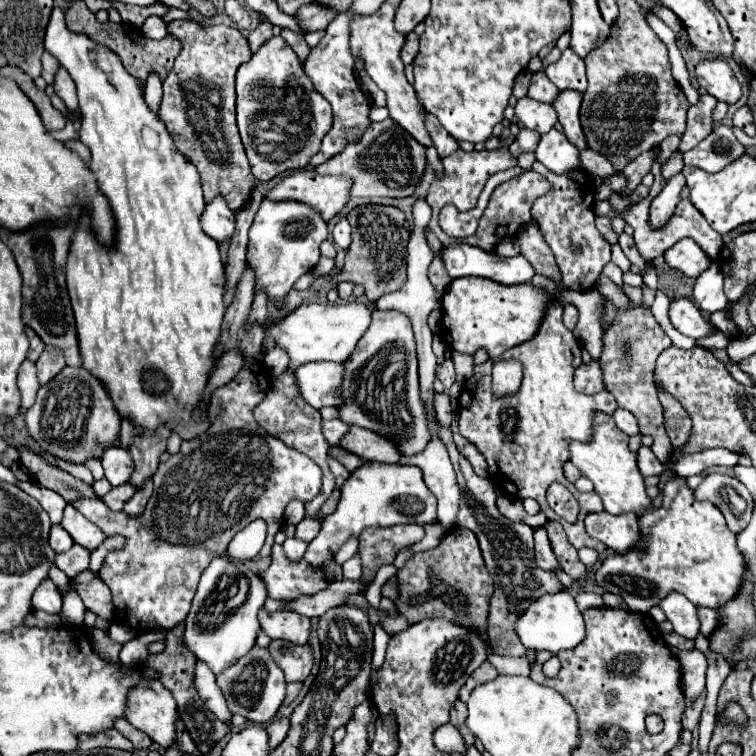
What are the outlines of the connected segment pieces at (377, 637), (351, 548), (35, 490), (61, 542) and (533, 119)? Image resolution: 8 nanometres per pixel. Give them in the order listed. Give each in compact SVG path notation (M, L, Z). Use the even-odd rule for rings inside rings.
M374 626L374 658L372 658L372 670L378 670L382 666L388 640L390 640L390 634L382 626Z
M352 538L352 540L348 540L348 544L344 544L344 548L340 548L340 552L334 556L334 560L338 564L344 564L346 560L350 560L356 554L356 550L358 550L358 538Z
M18 480L16 486L40 502L40 506L48 512L53 525L60 524L67 503L59 494L44 486L38 486L34 480L28 480L28 482Z
M52 526L50 528L50 548L60 554L60 552L66 552L72 548L72 538L68 536L68 532L64 532L62 526Z
M520 98L516 104L516 120L524 126L530 128L538 134L550 132L558 118L556 118L556 110L552 108L552 104L544 104L532 98Z

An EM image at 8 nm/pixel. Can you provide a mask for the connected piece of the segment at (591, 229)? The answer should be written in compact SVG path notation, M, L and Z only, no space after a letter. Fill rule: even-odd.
M534 162L534 172L542 174L550 182L550 190L540 196L532 206L532 218L540 224L540 232L544 234L544 240L548 242L560 272L562 282L568 290L590 290L596 286L596 278L600 276L602 268L610 262L610 244L600 236L600 232L594 226L594 190L596 184L584 170L566 172L566 174L554 174L548 168L544 168L540 162ZM580 246L580 252L574 252L572 248Z

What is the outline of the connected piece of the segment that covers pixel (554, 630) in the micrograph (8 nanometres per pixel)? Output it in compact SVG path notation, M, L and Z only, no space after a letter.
M566 590L558 592L558 594L542 596L540 600L532 602L532 606L518 618L516 632L518 632L518 636L520 636L520 640L526 648L536 650L536 652L538 650L548 650L552 654L556 654L560 650L576 648L576 644L580 644L586 636L582 612L578 610L574 598Z

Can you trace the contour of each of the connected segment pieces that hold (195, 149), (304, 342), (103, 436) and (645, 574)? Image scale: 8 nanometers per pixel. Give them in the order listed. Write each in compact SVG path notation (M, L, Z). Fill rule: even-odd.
M174 20L168 30L180 40L182 52L164 80L160 118L180 154L198 168L206 202L222 196L232 212L240 212L258 184L250 174L234 110L234 74L240 64L252 58L248 38L230 26L198 26L190 20Z
M258 290L256 296L254 296L254 304L252 304L252 312L250 312L248 324L258 320L262 328L270 330L270 336L274 338L274 342L278 346L286 348L292 366L300 366L300 364L308 364L308 362L336 362L336 364L344 364L344 360L348 360L348 356L352 356L360 336L368 330L370 320L372 320L372 310L368 306L364 306L362 302L348 302L348 304L302 304L300 308L296 308L294 312L290 312L282 320L277 320L277 318L270 319L267 304L268 299L264 290Z
M66 366L54 380L40 386L34 406L26 412L28 434L40 444L42 452L70 464L100 460L104 450L120 446L120 416L108 400L104 386L84 368Z
M674 476L664 486L662 508L654 510L654 520L658 520L650 528L650 536L642 540L642 544L626 554L608 554L608 558L600 564L594 574L594 582L600 584L606 592L618 594L628 604L628 610L646 614L650 608L658 606L668 592L684 594L694 606L704 606L712 610L720 610L726 602L736 598L744 584L744 556L736 546L736 534L728 530L722 512L710 502L696 502L692 490L686 486L684 478Z

